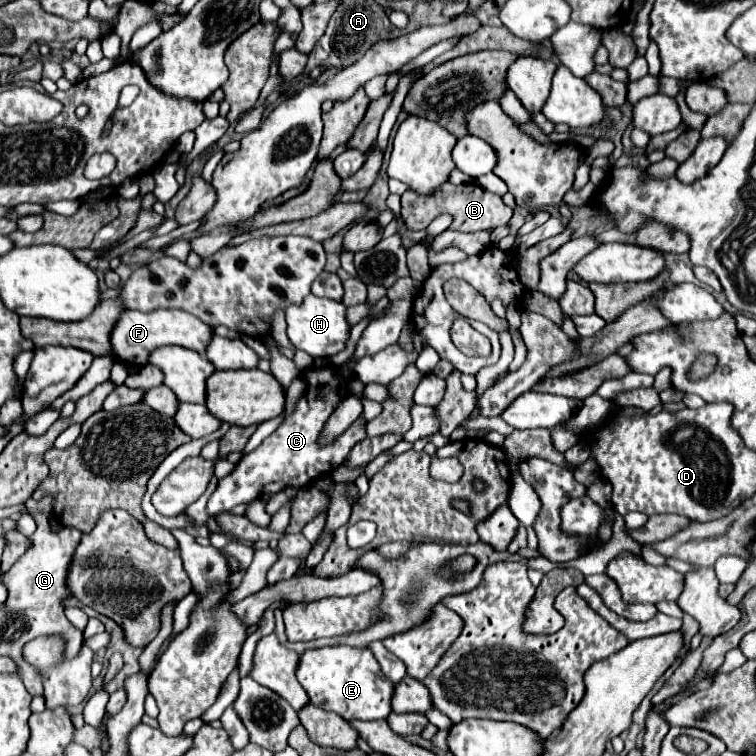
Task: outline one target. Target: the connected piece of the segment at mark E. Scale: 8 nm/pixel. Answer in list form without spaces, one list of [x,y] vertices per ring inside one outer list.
[[[339,645],[305,651],[297,667],[297,679],[307,691],[313,705],[325,711],[335,711],[347,721],[387,719],[393,711],[391,699],[395,685],[381,673],[379,663],[369,649],[353,649],[347,645]]]

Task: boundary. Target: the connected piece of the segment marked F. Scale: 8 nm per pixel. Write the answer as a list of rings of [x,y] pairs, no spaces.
[[[157,309],[153,313],[141,311],[125,311],[121,321],[117,321],[117,329],[113,329],[113,351],[123,363],[131,367],[143,367],[149,363],[149,355],[163,345],[181,345],[205,355],[209,343],[213,339],[213,327],[193,317],[191,313],[177,309]]]

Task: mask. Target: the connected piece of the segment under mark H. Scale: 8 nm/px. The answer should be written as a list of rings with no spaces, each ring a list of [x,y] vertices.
[[[307,295],[303,303],[291,305],[285,311],[287,317],[287,335],[295,349],[309,353],[311,357],[333,357],[345,349],[351,325],[347,321],[347,307],[341,301],[321,299],[315,295]]]

